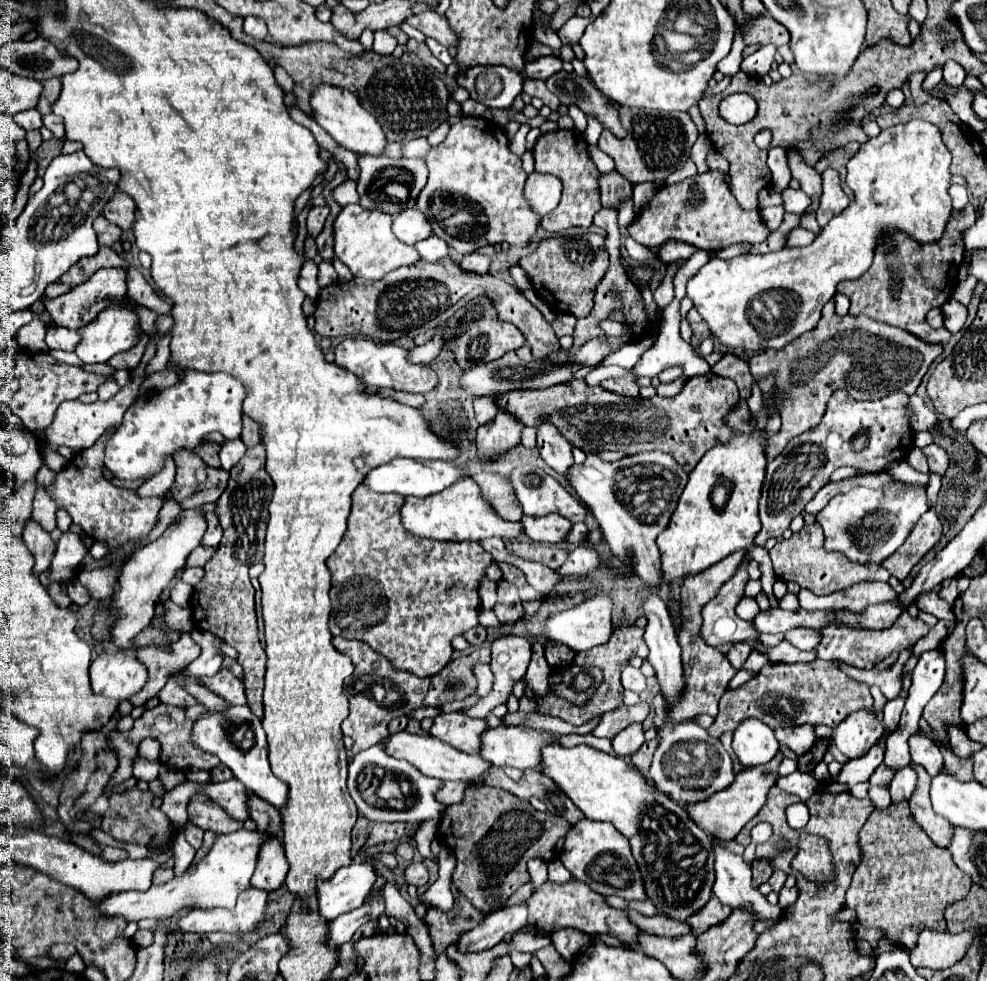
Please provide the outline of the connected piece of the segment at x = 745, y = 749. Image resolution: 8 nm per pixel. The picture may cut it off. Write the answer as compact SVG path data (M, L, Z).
M747 719L733 733L733 751L743 765L757 767L769 763L777 755L779 743L771 727L757 719Z

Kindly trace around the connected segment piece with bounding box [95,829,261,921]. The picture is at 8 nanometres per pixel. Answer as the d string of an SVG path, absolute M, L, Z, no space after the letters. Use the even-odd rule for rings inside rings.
M235 831L229 835L219 835L209 853L193 867L189 867L181 877L171 879L165 885L151 885L147 891L121 891L117 895L107 895L95 907L101 915L123 917L125 921L141 921L147 917L171 917L181 907L227 907L233 909L237 895L249 887L249 879L255 871L255 861L261 845L259 831Z

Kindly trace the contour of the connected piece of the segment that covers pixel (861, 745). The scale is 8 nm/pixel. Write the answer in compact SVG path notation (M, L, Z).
M861 709L853 711L841 721L841 725L837 725L833 733L833 743L845 757L857 759L863 757L877 743L881 735L883 725L875 717L875 713Z

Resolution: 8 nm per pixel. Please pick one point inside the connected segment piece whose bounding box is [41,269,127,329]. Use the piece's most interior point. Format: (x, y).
(83, 303)

